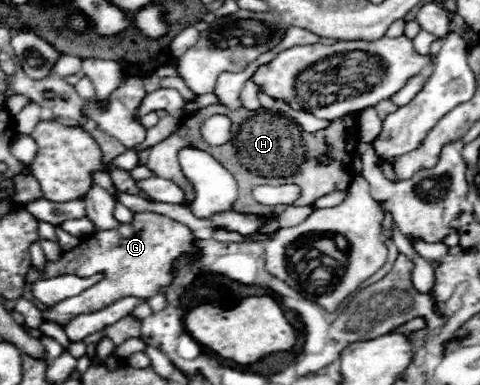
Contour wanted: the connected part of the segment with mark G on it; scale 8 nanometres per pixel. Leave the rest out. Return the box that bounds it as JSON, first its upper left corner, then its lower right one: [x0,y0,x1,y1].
[24,213,202,327]

